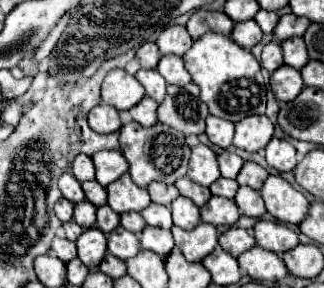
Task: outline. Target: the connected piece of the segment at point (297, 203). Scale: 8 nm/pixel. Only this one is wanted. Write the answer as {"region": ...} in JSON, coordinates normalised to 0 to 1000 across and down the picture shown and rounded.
{"region":[[[833,608],[802,656],[802,677],[821,705],[821,726],[840,753],[870,774],[932,774],[951,747],[951,691],[914,663],[889,628],[864,608]]]}

